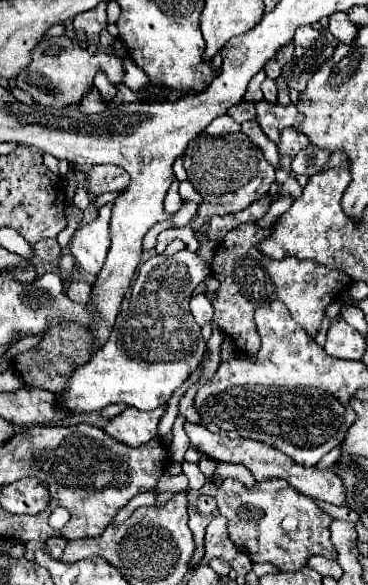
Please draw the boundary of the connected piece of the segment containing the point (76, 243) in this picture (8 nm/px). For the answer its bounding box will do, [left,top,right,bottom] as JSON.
[70,204,112,274]

